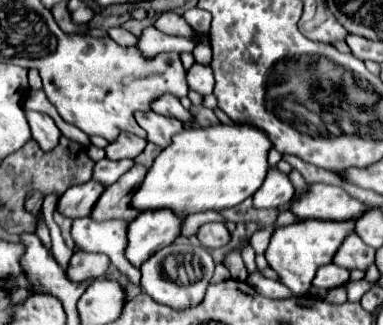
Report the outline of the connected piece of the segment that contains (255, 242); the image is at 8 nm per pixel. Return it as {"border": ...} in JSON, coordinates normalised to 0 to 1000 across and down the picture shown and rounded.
{"border":[[[710,698],[674,705],[674,711],[658,723],[658,760],[663,760],[668,778],[689,778],[689,772],[695,772],[700,742],[705,742],[705,723],[710,723]]]}

